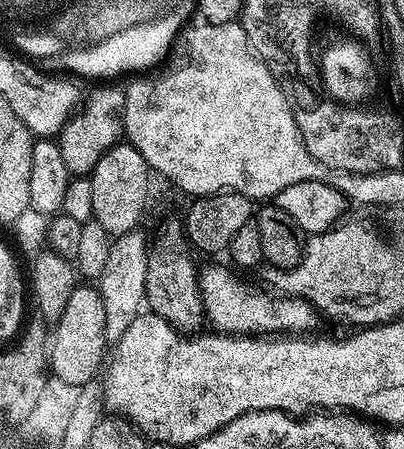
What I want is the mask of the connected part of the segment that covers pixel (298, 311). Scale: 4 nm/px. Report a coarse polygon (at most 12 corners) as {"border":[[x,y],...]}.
{"border":[[202,266],[206,322],[233,336],[302,336],[320,314],[226,266]]}

